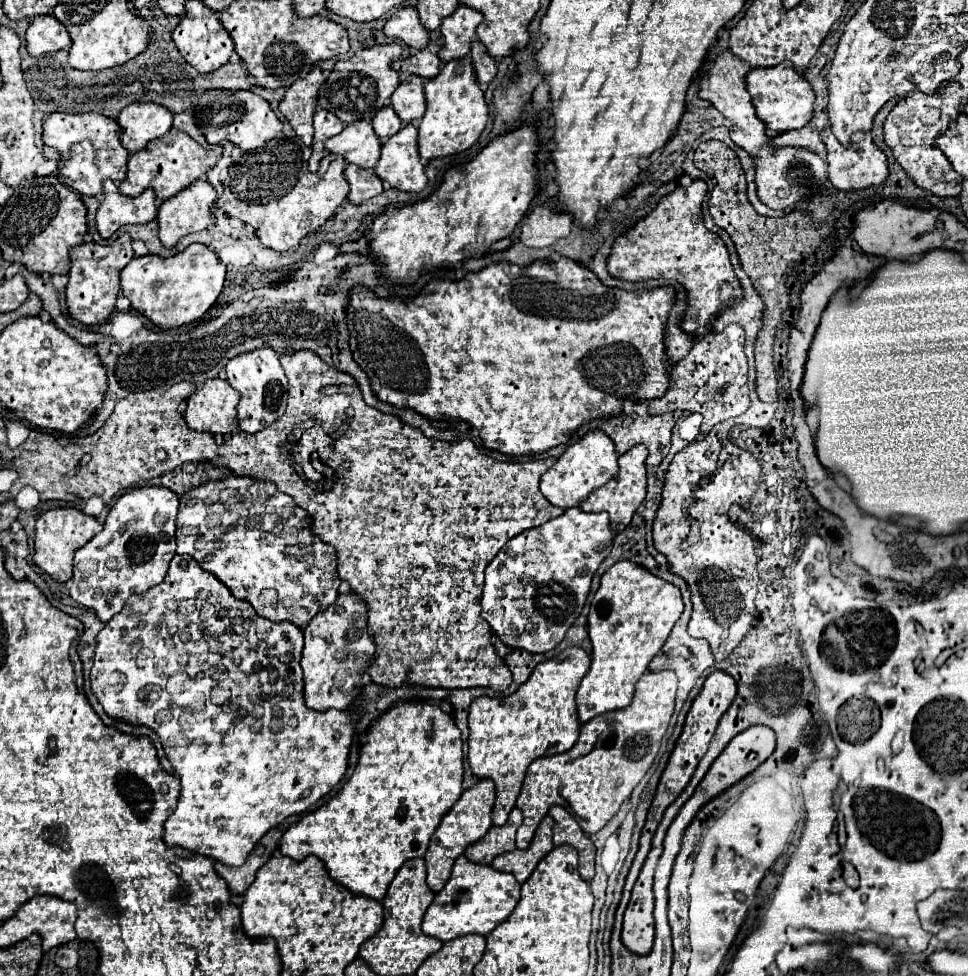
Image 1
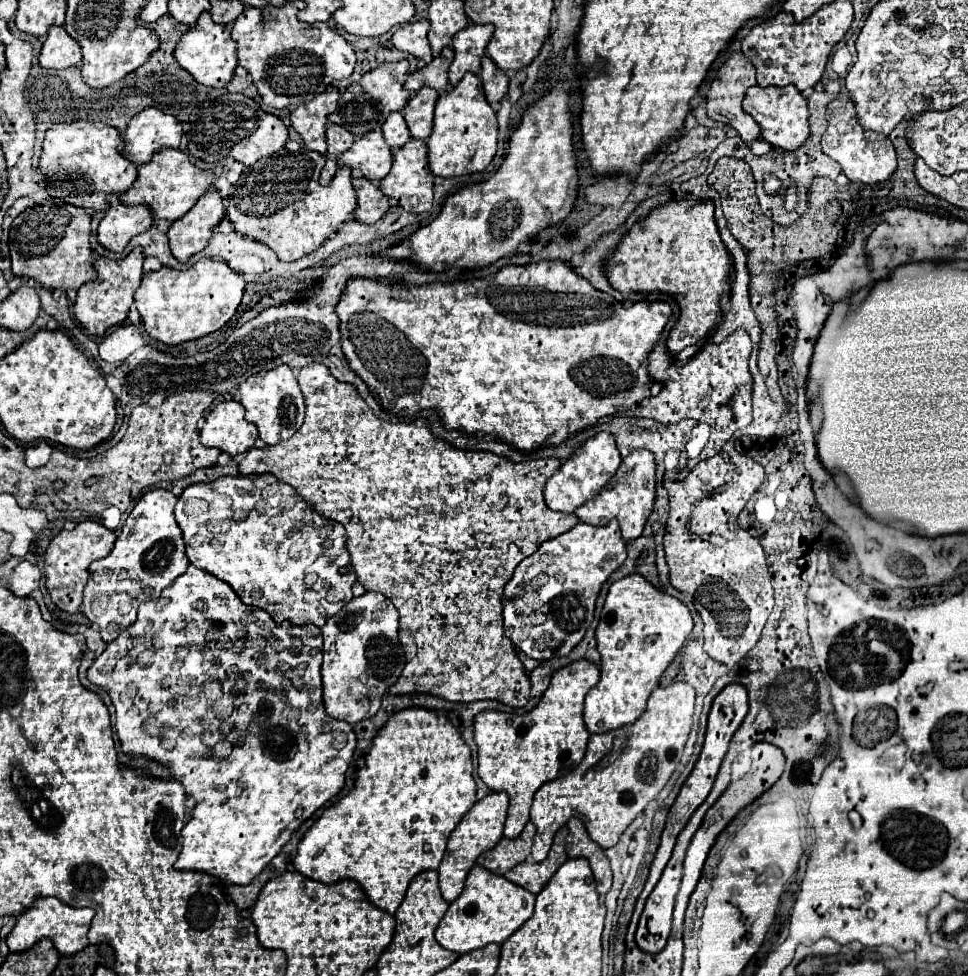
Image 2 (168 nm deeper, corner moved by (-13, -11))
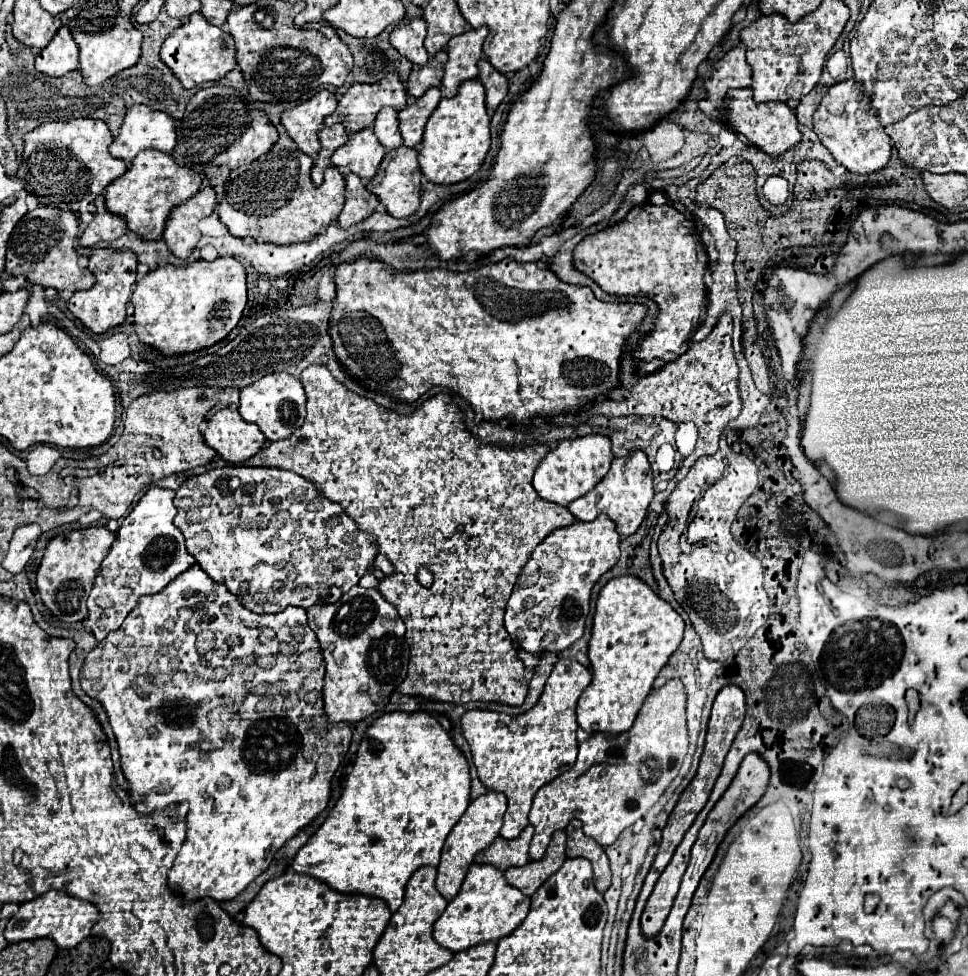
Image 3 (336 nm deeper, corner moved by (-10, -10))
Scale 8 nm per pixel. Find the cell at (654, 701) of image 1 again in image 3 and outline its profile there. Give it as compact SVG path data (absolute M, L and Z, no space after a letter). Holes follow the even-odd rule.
M669 680L665 686L649 692L635 724L627 732L615 734L615 762L599 762L599 766L591 766L579 778L563 778L561 774L539 788L529 812L529 822L535 828L529 856L539 860L547 850L551 834L563 830L573 818L583 822L585 834L599 846L613 844L627 826L635 824L659 800L677 776L687 746L685 688L681 680Z

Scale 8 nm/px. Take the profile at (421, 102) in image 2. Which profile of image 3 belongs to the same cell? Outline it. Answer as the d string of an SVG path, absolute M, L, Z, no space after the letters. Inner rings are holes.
M431 88L421 98L417 98L415 102L411 102L407 108L403 108L399 112L399 130L403 134L405 146L413 148L421 142L425 124L427 124L431 112L437 108L439 100L441 100L439 88Z

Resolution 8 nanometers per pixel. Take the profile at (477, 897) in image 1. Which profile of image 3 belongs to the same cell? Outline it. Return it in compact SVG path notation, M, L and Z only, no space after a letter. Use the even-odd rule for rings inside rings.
M473 864L465 876L459 894L447 904L445 912L433 926L433 938L439 946L461 952L487 940L499 940L511 934L529 914L529 896L509 886L503 872L489 864Z

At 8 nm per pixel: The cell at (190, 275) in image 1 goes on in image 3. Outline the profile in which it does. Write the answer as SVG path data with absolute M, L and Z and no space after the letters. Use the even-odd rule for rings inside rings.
M231 256L215 262L197 260L183 268L159 266L135 284L131 304L135 308L133 326L143 344L167 356L195 352L223 340L237 326L247 304L245 268Z

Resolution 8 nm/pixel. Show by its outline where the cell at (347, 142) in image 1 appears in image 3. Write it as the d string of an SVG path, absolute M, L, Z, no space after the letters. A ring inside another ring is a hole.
M365 128L361 132L355 132L345 146L333 152L331 164L335 164L337 168L349 168L353 174L367 182L377 174L377 168L385 154L387 150L379 144L373 130Z

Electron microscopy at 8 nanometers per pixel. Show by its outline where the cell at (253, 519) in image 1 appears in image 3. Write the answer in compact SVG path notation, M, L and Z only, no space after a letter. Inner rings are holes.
M225 466L225 468L213 468L205 474L199 476L189 476L181 488L175 494L175 506L177 506L177 516L175 516L175 526L183 532L185 536L185 546L189 550L189 554L197 560L197 564L219 584L227 586L227 590L231 594L235 594L239 598L239 602L249 608L251 612L257 614L275 614L275 612L283 612L287 606L301 606L301 608L311 608L315 606L323 596L327 596L331 592L333 586L337 586L341 592L351 590L353 586L357 586L359 578L365 574L365 568L371 568L373 560L375 560L375 540L371 540L371 534L365 534L357 528L357 524L343 512L343 508L331 500L327 500L325 496L321 496L315 486L293 474L287 470L279 470L279 468L247 468L247 466Z

